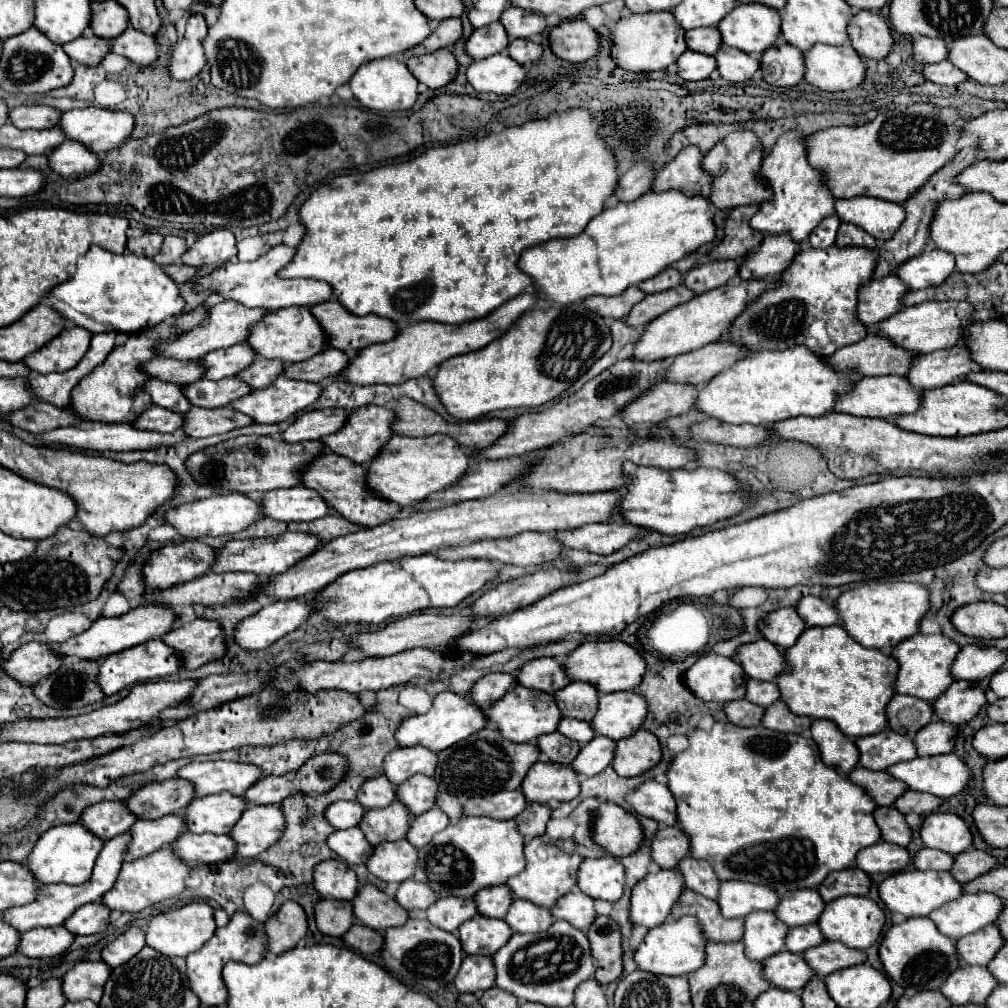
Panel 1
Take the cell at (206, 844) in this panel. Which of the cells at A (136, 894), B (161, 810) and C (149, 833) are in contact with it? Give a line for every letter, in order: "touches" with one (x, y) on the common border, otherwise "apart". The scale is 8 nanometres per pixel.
A: touches (180, 857)
B: apart
C: touches (177, 838)

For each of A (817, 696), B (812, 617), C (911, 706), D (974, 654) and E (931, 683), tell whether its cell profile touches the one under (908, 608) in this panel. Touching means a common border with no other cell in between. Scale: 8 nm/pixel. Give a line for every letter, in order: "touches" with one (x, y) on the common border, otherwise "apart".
A: touches (859, 642)
B: touches (838, 613)
C: apart
D: apart
E: touches (904, 640)

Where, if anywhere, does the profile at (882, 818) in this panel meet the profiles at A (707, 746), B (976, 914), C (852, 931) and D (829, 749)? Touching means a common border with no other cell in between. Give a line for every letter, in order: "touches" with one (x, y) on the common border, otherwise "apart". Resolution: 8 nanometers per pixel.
A: touches (876, 823)
B: apart
C: apart
D: apart

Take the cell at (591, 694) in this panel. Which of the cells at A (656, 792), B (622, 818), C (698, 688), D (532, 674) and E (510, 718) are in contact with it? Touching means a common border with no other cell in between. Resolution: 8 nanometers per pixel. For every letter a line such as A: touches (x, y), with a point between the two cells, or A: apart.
A: apart
B: apart
C: apart
D: touches (562, 688)
E: touches (558, 705)

